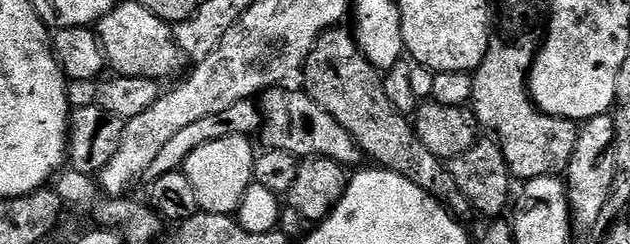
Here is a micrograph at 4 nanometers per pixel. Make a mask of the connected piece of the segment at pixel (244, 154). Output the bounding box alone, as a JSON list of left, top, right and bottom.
[183,137,254,215]

